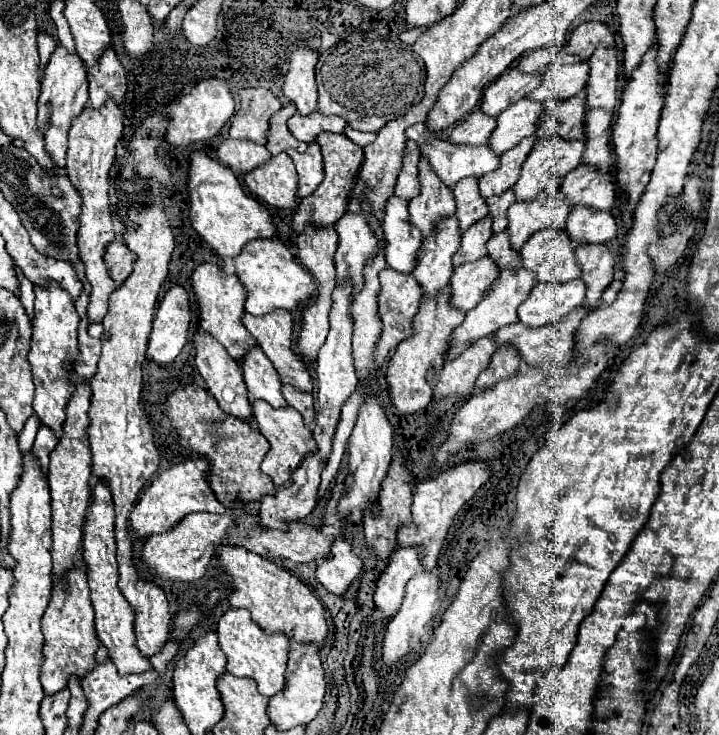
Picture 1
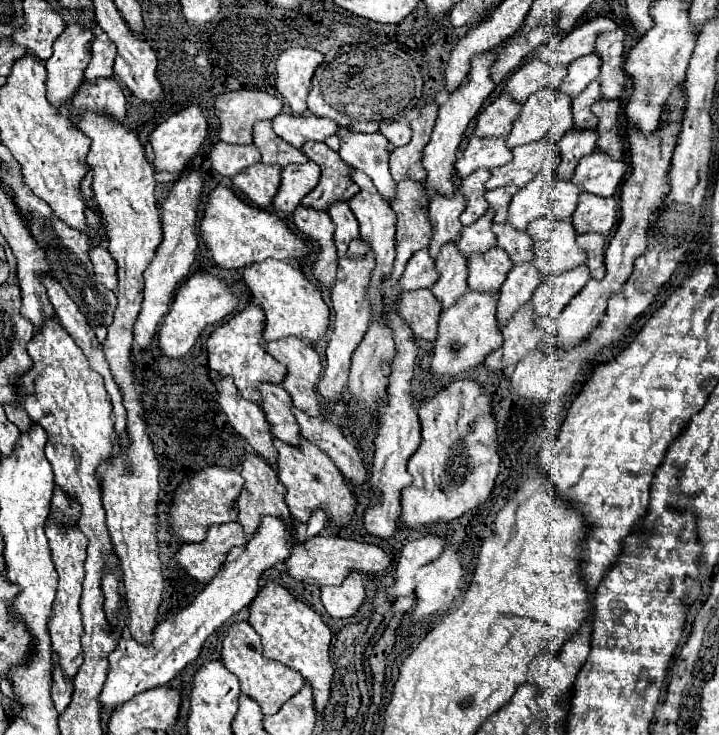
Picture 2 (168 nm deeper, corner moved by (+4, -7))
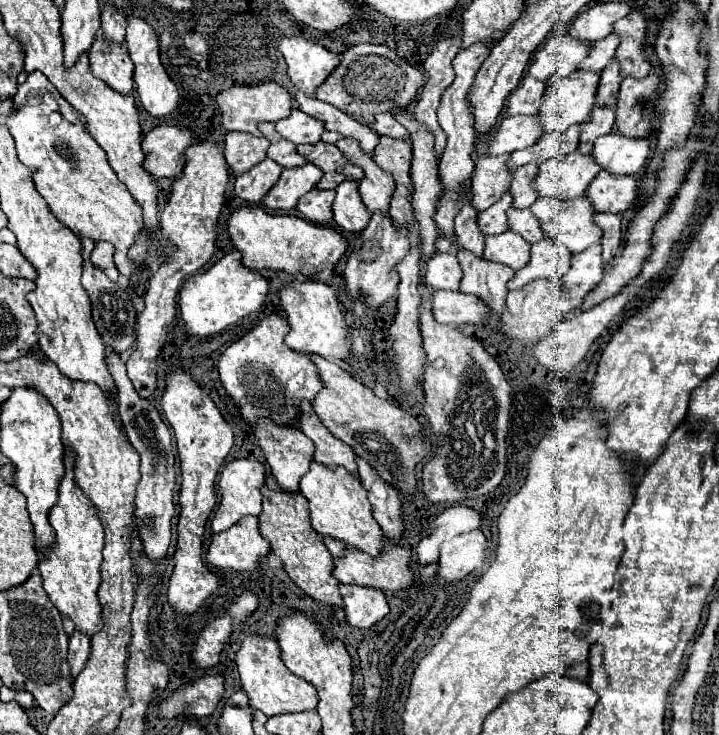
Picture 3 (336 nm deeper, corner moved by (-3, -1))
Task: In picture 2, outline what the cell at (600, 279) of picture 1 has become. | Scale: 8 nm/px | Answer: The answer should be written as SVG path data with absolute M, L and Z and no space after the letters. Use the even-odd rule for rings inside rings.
M579 234L577 244L587 252L587 266L591 268L591 276L601 280L605 276L605 244L607 236L601 234Z

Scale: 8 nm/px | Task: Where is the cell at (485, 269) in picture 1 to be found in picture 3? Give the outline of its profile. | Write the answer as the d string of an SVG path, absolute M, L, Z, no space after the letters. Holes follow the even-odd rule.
M512 230L496 236L486 236L484 260L510 266L512 270L520 270L530 260L530 244Z

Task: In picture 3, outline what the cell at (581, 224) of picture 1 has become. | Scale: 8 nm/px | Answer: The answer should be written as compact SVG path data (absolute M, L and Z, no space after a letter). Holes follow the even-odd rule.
M598 172L592 184L586 188L586 198L592 202L596 212L626 212L638 194L638 182L634 176L628 178L612 178L612 174Z

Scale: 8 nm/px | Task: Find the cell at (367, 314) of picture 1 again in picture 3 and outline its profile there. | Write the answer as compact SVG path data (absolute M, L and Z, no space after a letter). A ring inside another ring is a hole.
M342 138L336 142L336 146L340 148L340 152L356 166L360 166L364 170L364 180L360 182L360 198L364 202L364 206L370 212L384 212L388 214L390 210L390 200L394 196L394 182L392 176L384 174L380 170L380 166L368 158L366 154L362 154L360 146L356 146L356 142L352 142L352 138Z

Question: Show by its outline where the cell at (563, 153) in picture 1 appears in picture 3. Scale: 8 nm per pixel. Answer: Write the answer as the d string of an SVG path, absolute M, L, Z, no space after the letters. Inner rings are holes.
M594 108L588 122L580 126L580 154L590 154L596 138L610 134L614 128L614 110L612 108Z

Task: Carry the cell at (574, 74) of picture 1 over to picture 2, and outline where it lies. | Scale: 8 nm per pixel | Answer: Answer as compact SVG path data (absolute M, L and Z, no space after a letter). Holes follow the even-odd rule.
M591 52L589 56L573 60L569 64L569 74L565 76L561 90L565 90L565 94L569 94L569 96L581 94L589 82L597 80L599 64L601 64L601 58L597 56L597 52Z

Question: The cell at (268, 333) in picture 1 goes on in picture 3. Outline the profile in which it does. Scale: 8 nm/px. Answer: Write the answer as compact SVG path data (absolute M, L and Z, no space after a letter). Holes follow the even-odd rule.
M306 354L306 356L316 364L320 380L324 384L322 390L312 400L312 408L318 414L318 418L324 422L324 426L336 438L352 446L356 454L368 460L370 466L376 468L388 484L398 488L402 494L416 492L414 466L430 452L430 444L422 442L420 438L418 420L412 418L408 412L404 412L402 408L390 404L388 400L378 398L368 386L354 380L338 364L328 362L318 354ZM388 456L390 456L390 468L388 468Z

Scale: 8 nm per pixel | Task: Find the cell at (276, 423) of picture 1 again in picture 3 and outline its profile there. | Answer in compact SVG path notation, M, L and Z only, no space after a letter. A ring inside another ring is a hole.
M312 460L310 470L300 478L300 492L308 500L310 522L318 534L332 536L344 544L350 544L354 548L368 552L370 556L376 556L384 548L382 530L372 516L366 490L362 482L354 474L350 474L344 466L338 466L334 470L334 468L328 468L326 464Z

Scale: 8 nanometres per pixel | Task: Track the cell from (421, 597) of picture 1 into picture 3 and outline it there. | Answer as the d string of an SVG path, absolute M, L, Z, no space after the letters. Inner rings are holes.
M480 530L460 534L444 542L438 558L438 578L446 582L460 582L484 562L486 548L488 542Z

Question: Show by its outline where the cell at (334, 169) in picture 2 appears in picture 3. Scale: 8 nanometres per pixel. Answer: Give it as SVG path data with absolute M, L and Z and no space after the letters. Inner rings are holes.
M320 140L316 144L298 146L298 152L324 172L322 180L316 184L318 190L330 190L346 180L360 182L364 178L362 170L358 166L352 166L352 162L348 162L348 158L344 158L334 144L326 144Z

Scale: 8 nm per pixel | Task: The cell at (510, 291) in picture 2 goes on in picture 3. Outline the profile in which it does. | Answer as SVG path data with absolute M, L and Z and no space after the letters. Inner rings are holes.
M548 236L542 242L532 244L530 248L530 262L514 274L508 282L508 290L520 290L522 286L534 280L560 280L570 268L570 250L566 246L558 246Z

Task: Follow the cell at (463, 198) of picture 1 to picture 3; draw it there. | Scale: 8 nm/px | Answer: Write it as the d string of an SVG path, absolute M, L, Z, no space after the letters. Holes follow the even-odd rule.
M480 156L476 158L476 172L472 176L472 206L484 212L508 190L512 174L506 170L508 156Z

